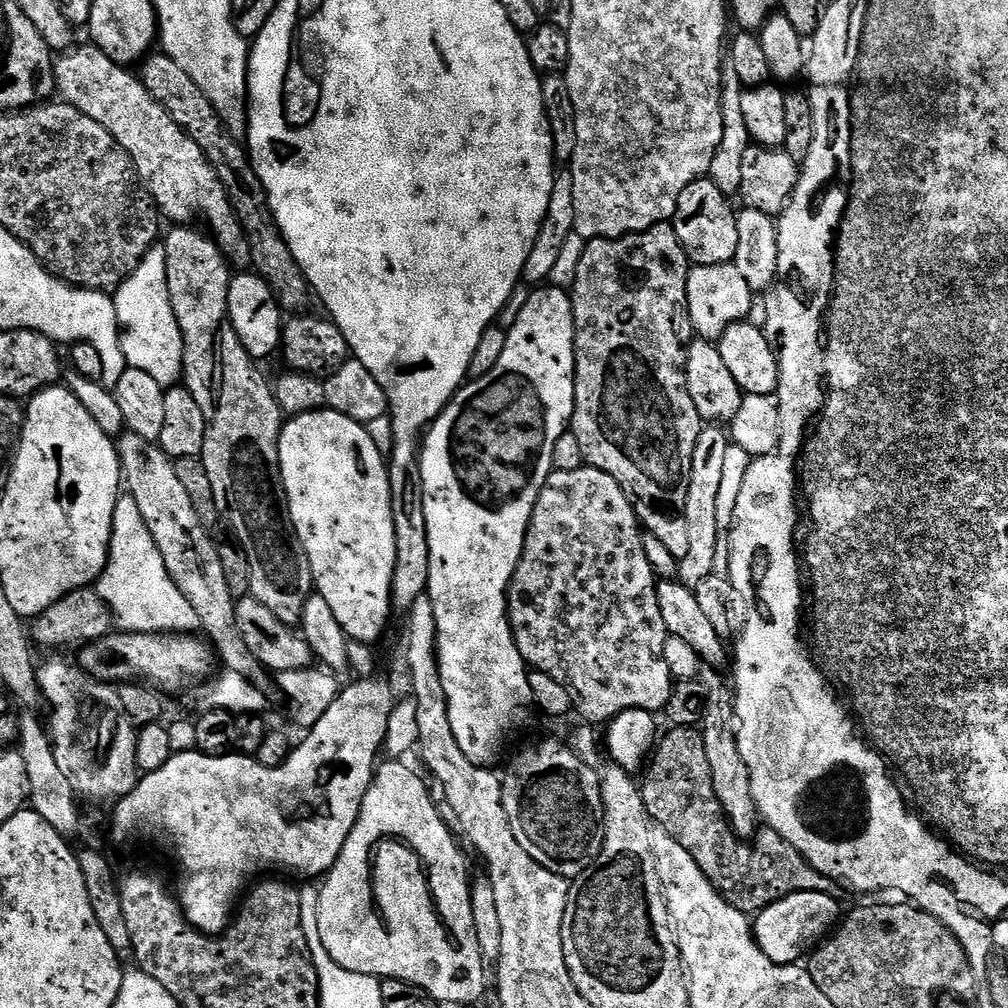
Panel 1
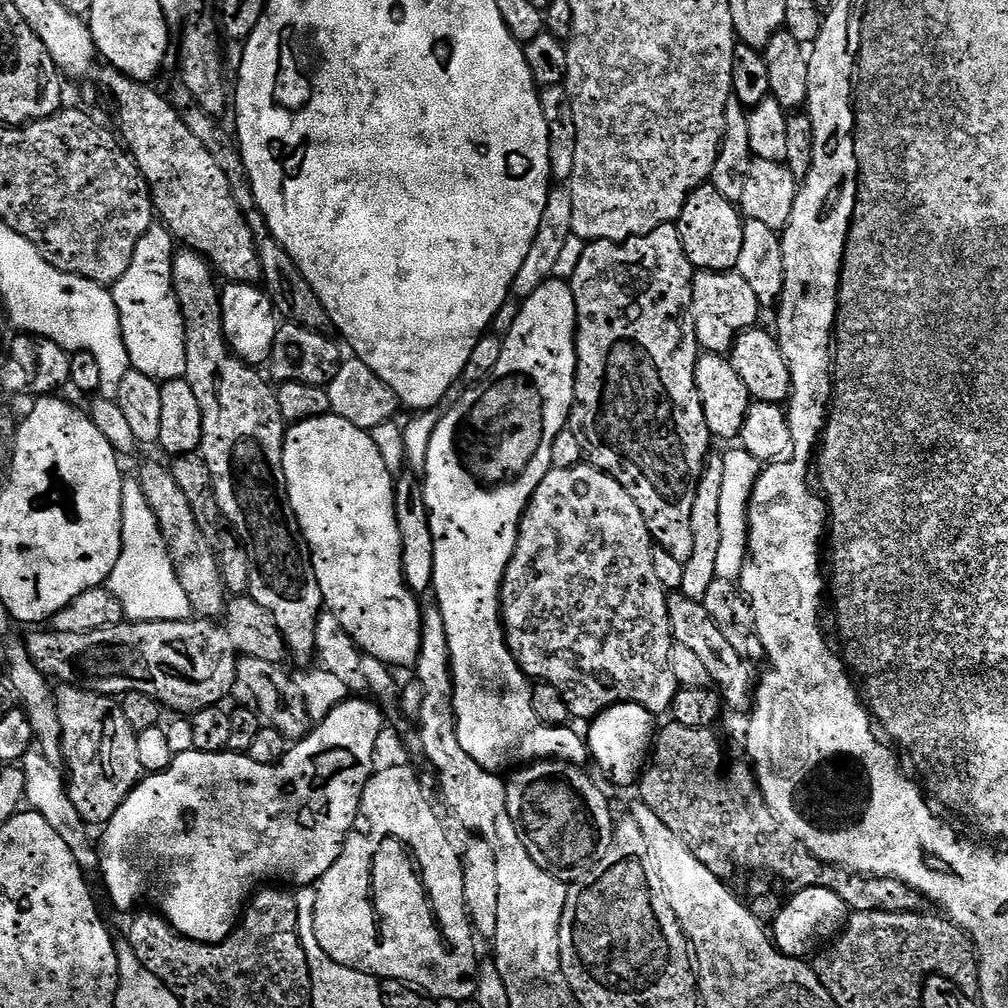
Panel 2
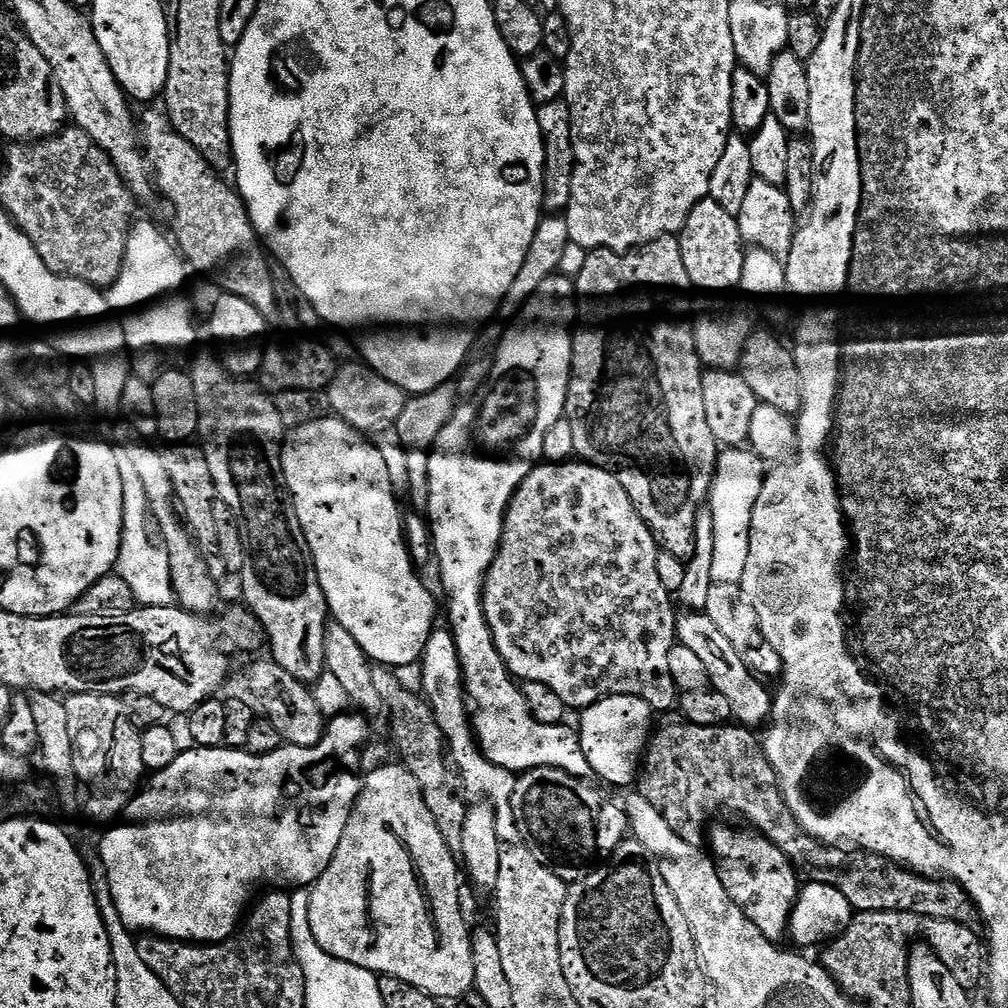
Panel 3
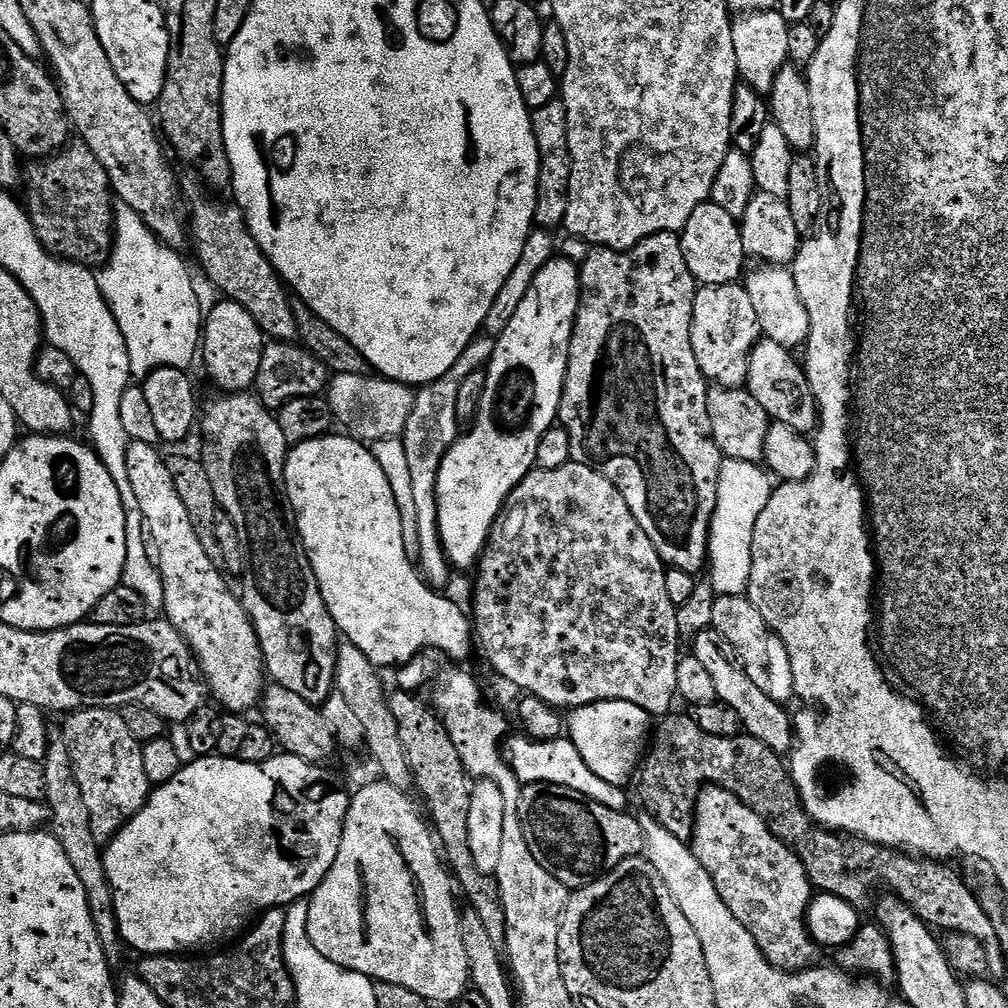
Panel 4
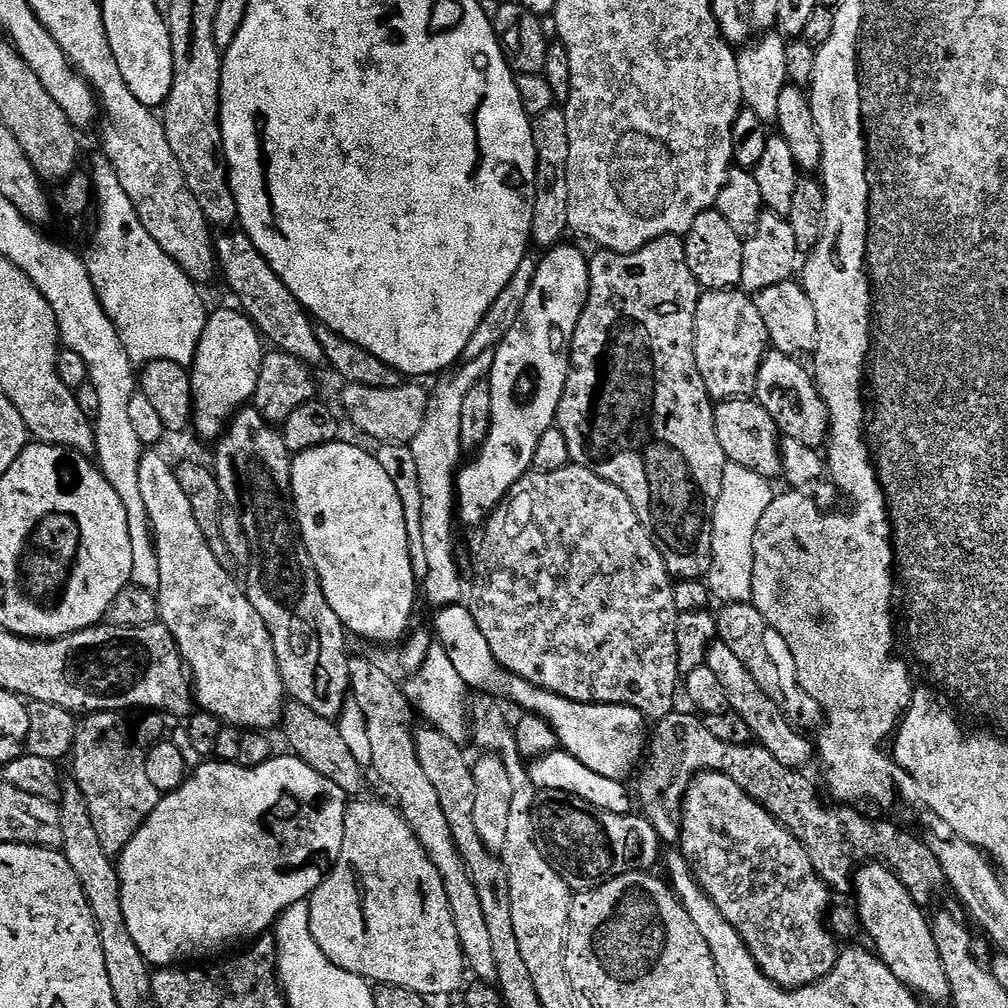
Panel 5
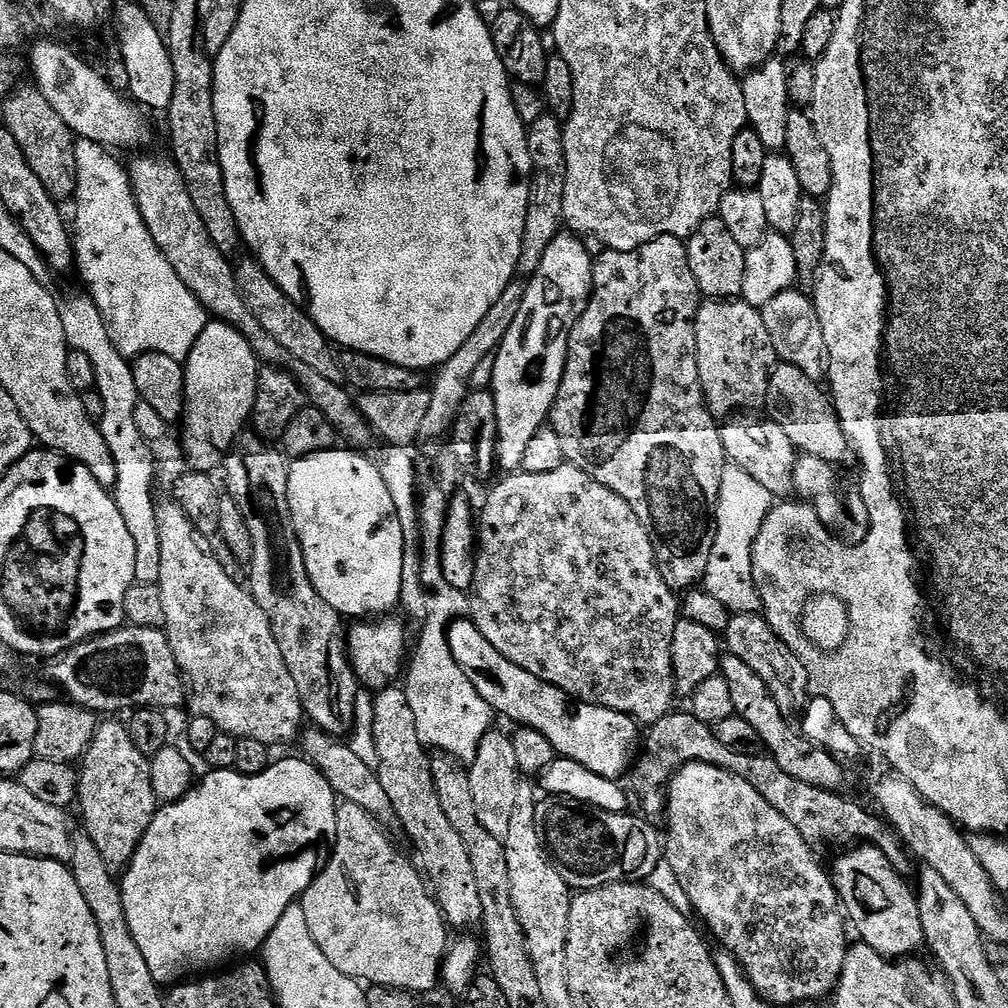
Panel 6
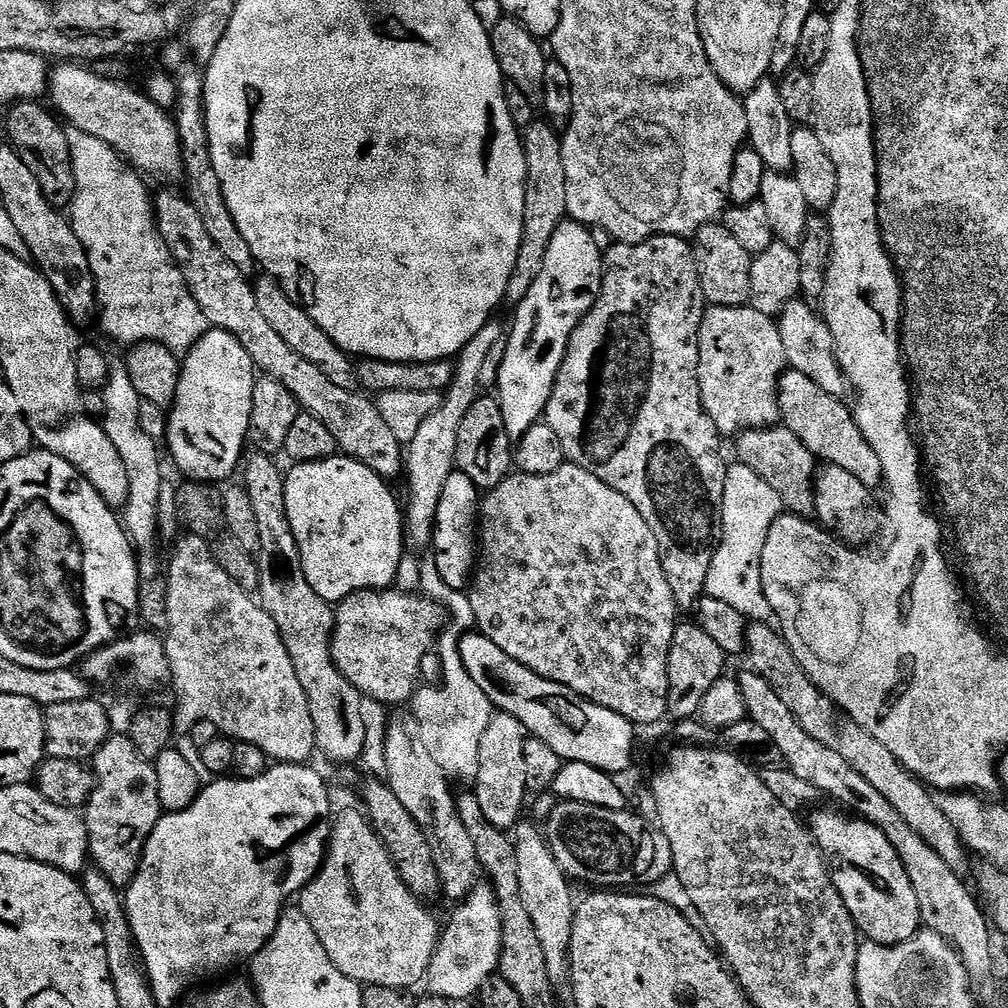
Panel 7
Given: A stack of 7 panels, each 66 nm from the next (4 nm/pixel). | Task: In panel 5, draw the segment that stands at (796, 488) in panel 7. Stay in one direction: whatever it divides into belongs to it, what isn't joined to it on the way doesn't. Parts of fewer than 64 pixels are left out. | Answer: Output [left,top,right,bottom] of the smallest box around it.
[714,398,784,482]

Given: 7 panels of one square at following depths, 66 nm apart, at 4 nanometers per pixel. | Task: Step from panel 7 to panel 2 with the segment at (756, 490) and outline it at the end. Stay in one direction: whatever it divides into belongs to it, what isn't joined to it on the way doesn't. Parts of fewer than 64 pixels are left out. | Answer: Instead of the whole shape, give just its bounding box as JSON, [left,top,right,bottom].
[714,446,762,582]

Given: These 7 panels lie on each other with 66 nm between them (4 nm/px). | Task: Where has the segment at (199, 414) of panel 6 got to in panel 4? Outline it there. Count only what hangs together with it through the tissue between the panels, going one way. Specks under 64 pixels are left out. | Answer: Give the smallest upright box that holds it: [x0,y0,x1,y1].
[202,298,266,393]

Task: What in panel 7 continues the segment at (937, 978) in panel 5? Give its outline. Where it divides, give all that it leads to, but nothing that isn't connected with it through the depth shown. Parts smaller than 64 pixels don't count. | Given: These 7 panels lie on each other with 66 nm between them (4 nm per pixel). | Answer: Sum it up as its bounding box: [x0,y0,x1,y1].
[810,812,921,944]

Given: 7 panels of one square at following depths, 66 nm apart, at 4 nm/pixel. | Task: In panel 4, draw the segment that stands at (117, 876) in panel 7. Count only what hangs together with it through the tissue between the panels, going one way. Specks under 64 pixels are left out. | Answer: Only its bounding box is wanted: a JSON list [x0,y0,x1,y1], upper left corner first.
[62,708,150,846]

